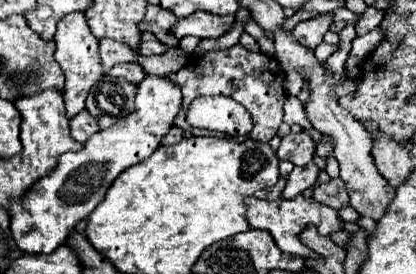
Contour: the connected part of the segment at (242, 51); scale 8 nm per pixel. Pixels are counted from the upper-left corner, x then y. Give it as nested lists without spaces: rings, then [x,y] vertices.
[[[235,44],[233,48],[205,52],[203,56],[193,56],[191,60],[195,60],[195,62],[183,66],[177,72],[167,74],[167,78],[173,84],[177,84],[183,92],[183,104],[181,104],[181,112],[175,118],[175,126],[183,128],[185,132],[191,132],[191,126],[185,122],[185,112],[187,112],[189,104],[197,96],[221,94],[221,96],[233,98],[251,114],[253,124],[255,124],[255,128],[251,132],[253,140],[271,142],[271,138],[277,134],[277,128],[283,122],[283,102],[285,102],[285,90],[283,90],[285,72],[281,72],[281,64],[277,64],[275,56],[255,54],[255,52],[249,52],[247,48],[243,48],[241,44]]]

